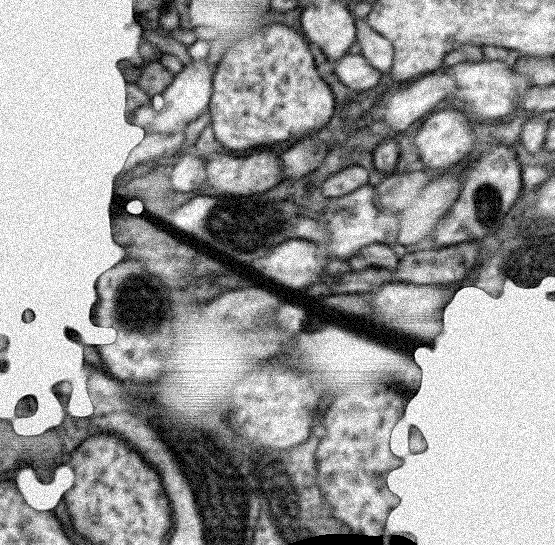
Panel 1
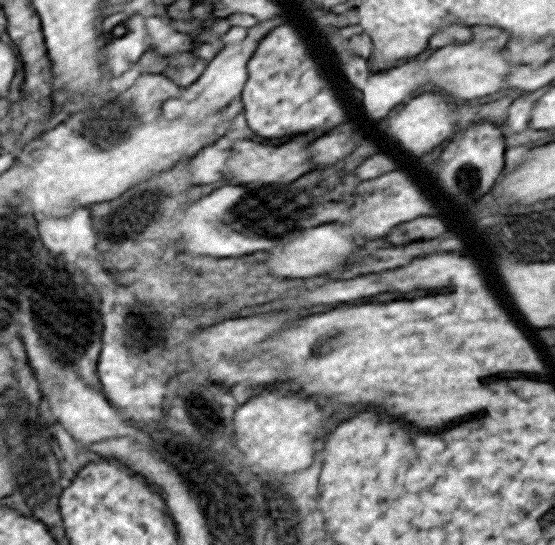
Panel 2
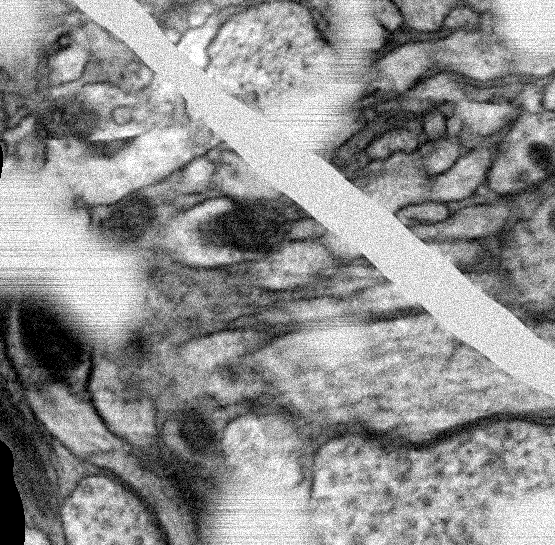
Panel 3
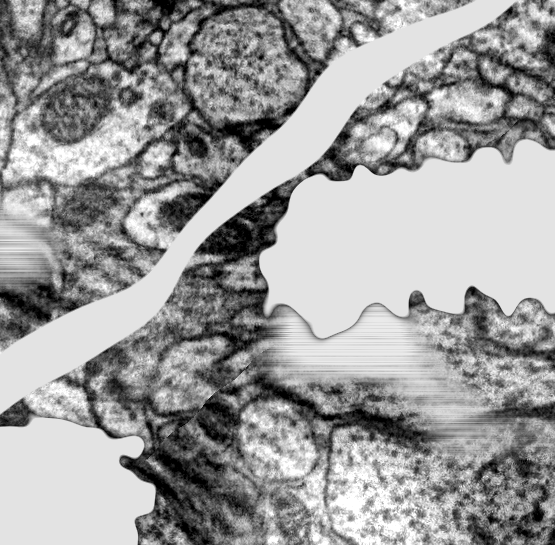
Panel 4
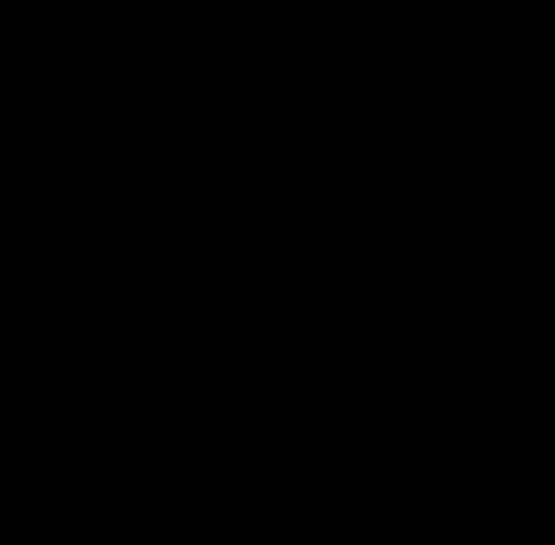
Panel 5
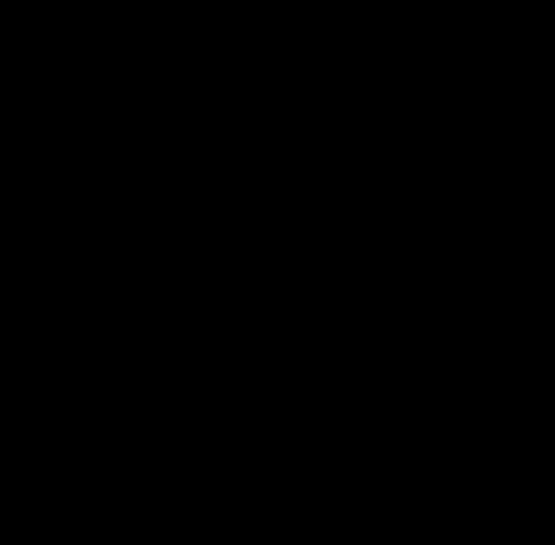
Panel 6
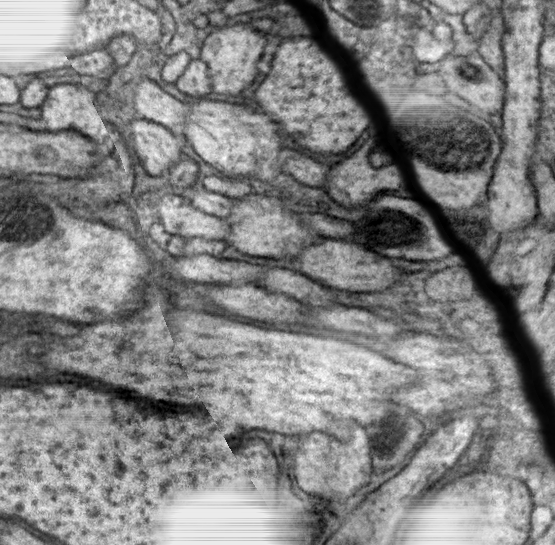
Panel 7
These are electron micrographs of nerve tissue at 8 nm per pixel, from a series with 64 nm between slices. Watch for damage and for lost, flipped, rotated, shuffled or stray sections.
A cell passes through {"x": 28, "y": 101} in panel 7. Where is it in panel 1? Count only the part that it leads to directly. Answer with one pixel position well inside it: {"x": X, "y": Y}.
{"x": 536, "y": 133}

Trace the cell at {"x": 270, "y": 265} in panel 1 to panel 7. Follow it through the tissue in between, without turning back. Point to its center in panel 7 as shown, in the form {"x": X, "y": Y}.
{"x": 338, "y": 263}

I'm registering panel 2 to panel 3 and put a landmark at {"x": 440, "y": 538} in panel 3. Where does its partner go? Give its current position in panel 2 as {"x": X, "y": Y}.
{"x": 447, "y": 528}

